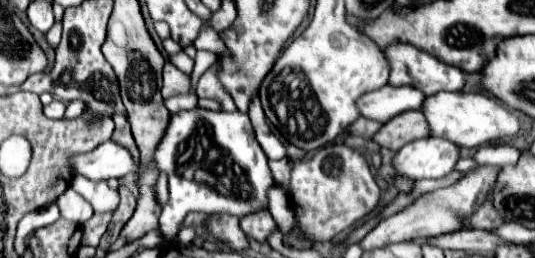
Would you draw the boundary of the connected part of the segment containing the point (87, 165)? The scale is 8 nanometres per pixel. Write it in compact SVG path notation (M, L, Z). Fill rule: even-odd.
M114 140L102 142L88 154L78 154L72 158L74 174L82 174L90 180L108 180L108 178L122 178L126 174L140 174L142 166L134 162L130 152L116 144Z

